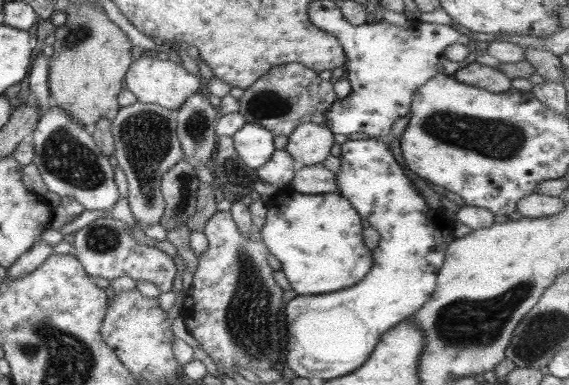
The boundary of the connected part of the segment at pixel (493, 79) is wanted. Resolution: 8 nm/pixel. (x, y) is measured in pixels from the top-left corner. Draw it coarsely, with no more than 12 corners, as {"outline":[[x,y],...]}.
{"outline":[[479,62],[452,76],[494,93],[511,88],[504,72]]}

